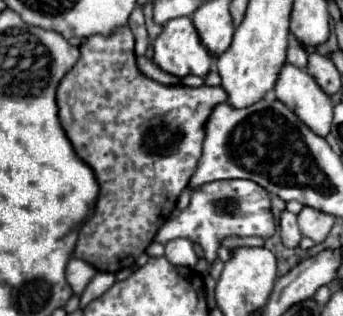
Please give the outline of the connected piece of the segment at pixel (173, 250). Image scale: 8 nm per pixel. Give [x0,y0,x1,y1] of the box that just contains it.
[166,238,198,268]

